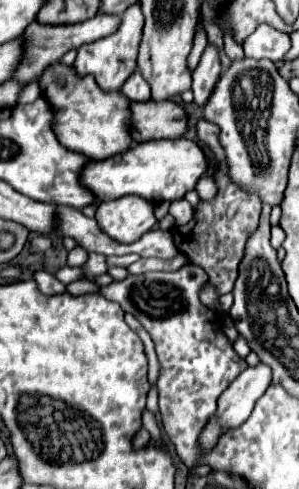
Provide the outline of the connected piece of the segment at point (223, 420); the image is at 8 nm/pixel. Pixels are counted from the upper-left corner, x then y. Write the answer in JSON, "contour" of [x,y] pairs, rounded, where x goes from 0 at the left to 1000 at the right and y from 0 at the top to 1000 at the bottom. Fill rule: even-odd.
{"contour":[[[860,742],[853,751],[826,751],[732,812],[732,832],[719,853],[692,865],[672,885],[672,910],[699,922],[719,914],[739,885],[766,873],[799,873],[846,840],[853,820],[886,804],[906,787],[906,755],[886,742]]]}

